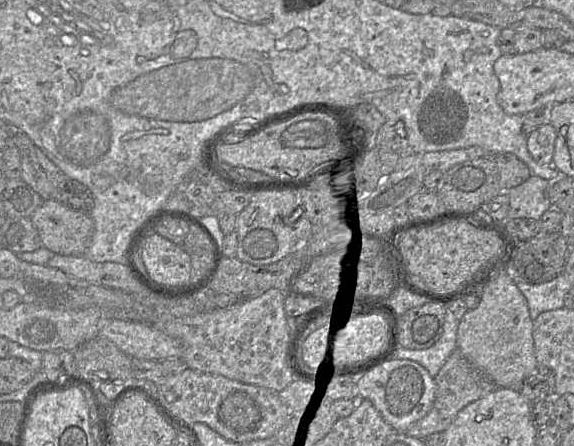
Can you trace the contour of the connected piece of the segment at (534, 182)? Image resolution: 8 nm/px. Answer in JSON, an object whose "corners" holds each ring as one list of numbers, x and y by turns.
{"corners":[[531,175,522,184,503,191,507,192,509,196,508,219,531,218,539,220,551,208,550,184,552,182]]}

